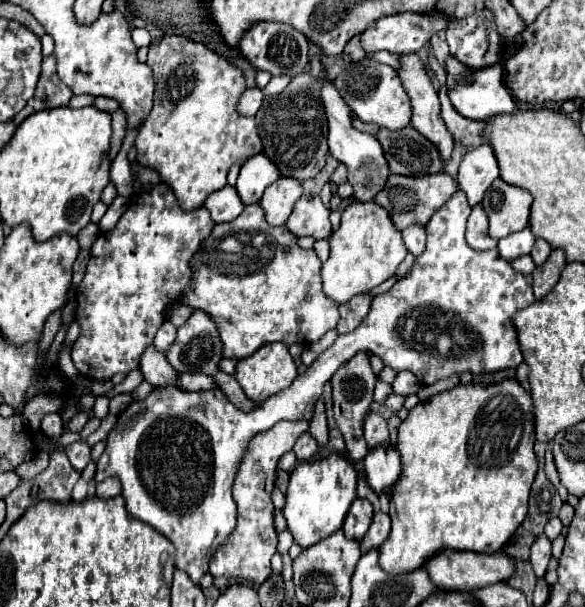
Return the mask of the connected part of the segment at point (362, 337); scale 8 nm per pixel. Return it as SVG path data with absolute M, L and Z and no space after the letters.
M456 191L456 193L454 193L454 195L452 195L440 209L436 209L434 215L430 217L428 227L426 227L426 233L428 233L426 249L424 249L424 253L414 261L410 273L404 275L402 279L398 279L396 285L394 285L390 291L386 291L386 293L374 297L372 307L370 307L370 313L368 313L366 319L358 325L358 329L354 329L354 331L348 333L348 335L340 335L340 337L336 339L336 343L334 343L332 347L328 347L328 349L326 349L326 351L324 351L324 353L322 353L322 355L308 367L306 373L298 375L298 377L294 379L294 383L292 383L288 389L284 389L284 391L272 395L270 399L266 399L266 403L262 403L260 407L256 407L256 411L244 413L244 411L236 409L236 407L230 403L230 399L228 399L222 391L196 391L196 393L190 393L190 391L166 391L166 389L158 391L158 389L154 389L144 401L134 401L134 403L130 403L128 409L122 411L122 413L118 415L118 421L116 421L114 429L112 429L110 435L108 435L106 449L104 449L102 457L98 459L98 471L96 471L94 479L100 483L102 479L112 477L112 475L120 477L120 481L122 481L122 495L124 495L124 499L126 499L126 509L128 509L136 519L140 519L140 521L152 525L156 531L160 531L162 535L166 535L166 537L174 543L174 547L176 547L176 553L174 553L174 557L176 557L176 569L184 571L184 573L192 579L194 585L200 585L202 575L208 573L208 563L210 563L212 555L214 555L214 553L218 551L218 547L230 537L230 533L232 533L234 527L236 527L238 509L236 509L236 503L234 503L234 499L232 499L232 491L230 491L230 489L232 489L234 473L236 473L236 467L238 467L238 459L242 459L242 451L246 449L248 439L250 439L252 435L256 435L256 433L268 431L274 423L278 423L278 421L282 421L282 419L306 419L306 421L308 421L308 419L312 417L312 413L314 413L316 401L320 399L320 393L322 393L324 383L330 379L330 375L334 375L334 371L340 367L340 363L346 363L354 353L358 353L358 351L374 353L374 355L378 355L378 357L384 361L384 365L392 367L394 371L412 371L412 373L416 375L418 383L422 383L422 385L432 385L432 383L436 383L436 381L440 381L440 379L446 379L446 377L450 377L450 375L454 375L454 373L464 373L464 371L470 371L470 373L484 373L484 371L488 371L488 373L492 373L492 371L506 369L506 367L518 367L518 365L522 363L522 351L520 351L520 343L518 343L518 331L516 331L516 327L514 327L512 317L514 317L514 311L520 311L520 309L524 309L524 307L528 307L528 305L534 303L535 297L532 285L526 276L516 273L516 271L510 267L510 263L504 261L504 259L498 255L496 249L492 249L492 251L476 251L476 249L472 249L472 247L466 243L464 231L466 231L466 219L468 219L470 211L472 211L472 209L470 209L470 205L468 205L468 201L466 201L466 195L462 195L462 191Z

